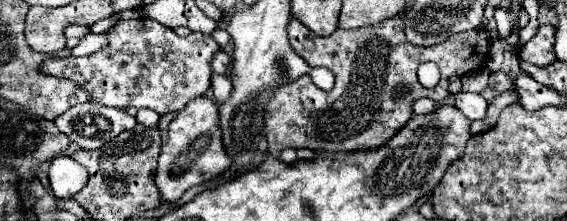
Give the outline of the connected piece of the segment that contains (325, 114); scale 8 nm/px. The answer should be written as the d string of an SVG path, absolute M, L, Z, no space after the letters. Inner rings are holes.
M394 16L388 18L380 24L374 26L364 26L358 30L342 30L338 28L334 34L330 34L328 38L320 38L316 36L312 30L308 30L300 20L292 18L290 26L288 26L288 36L290 36L290 44L294 46L294 50L312 66L324 66L328 70L332 70L334 78L336 78L336 86L330 92L320 90L310 76L302 76L300 80L286 84L282 88L278 88L278 92L272 96L270 104L268 104L268 112L266 112L266 140L268 140L268 152L274 158L280 158L280 152L284 148L310 148L314 152L356 152L356 150L376 150L384 144L388 144L398 130L402 130L406 126L406 122L412 118L412 106L418 98L432 98L436 102L444 100L448 96L448 84L450 78L462 78L464 74L476 72L486 64L486 56L490 52L490 40L488 40L488 32L478 26L460 34L452 34L446 42L430 46L430 48L422 48L422 46L414 46L412 42L408 42L408 38L404 36L404 16ZM422 62L434 62L440 68L440 82L436 88L424 88L418 78L416 78L416 70ZM396 84L412 84L412 92L408 96L404 96L404 100L392 100L392 92L396 92Z

